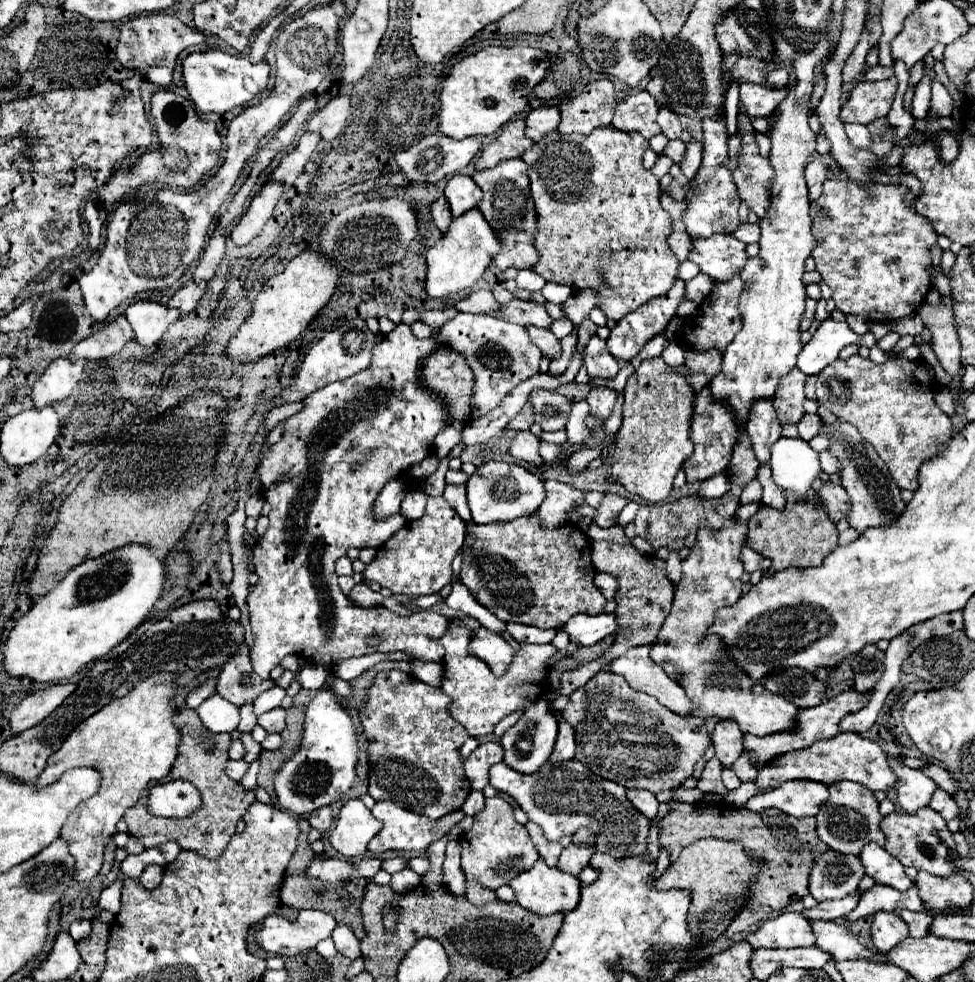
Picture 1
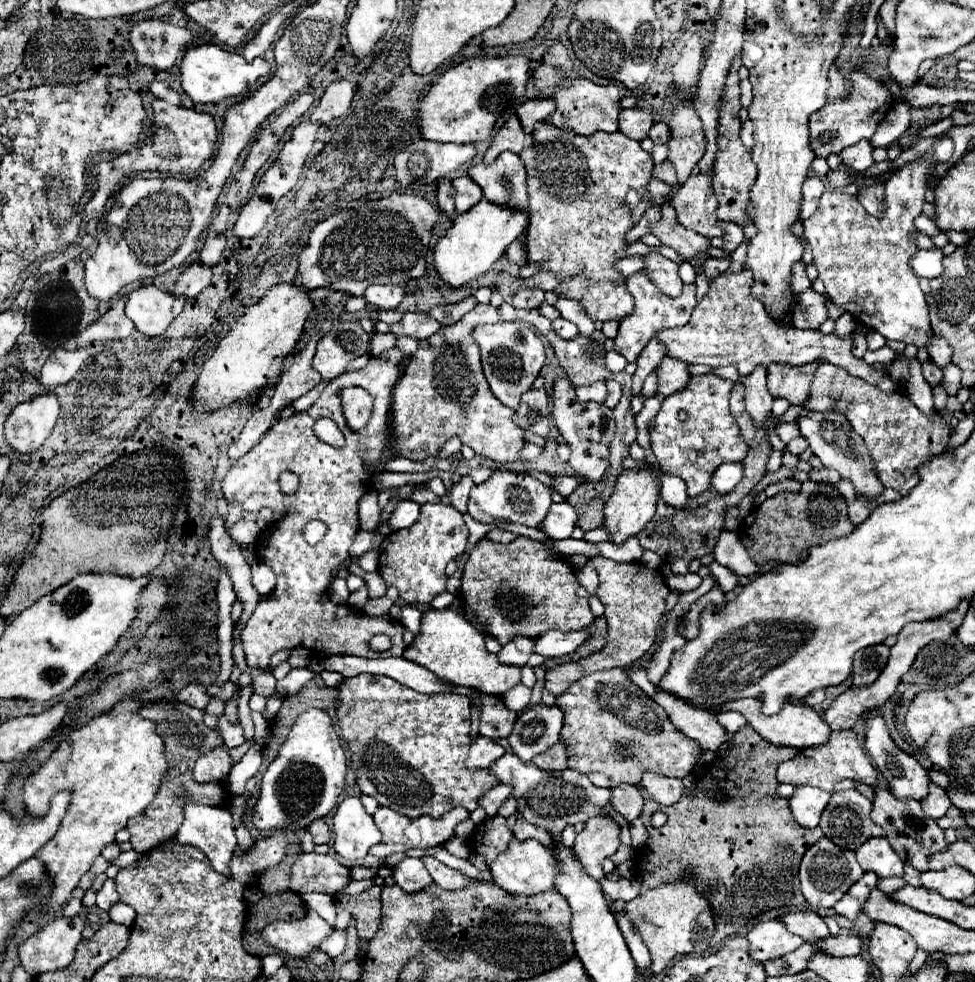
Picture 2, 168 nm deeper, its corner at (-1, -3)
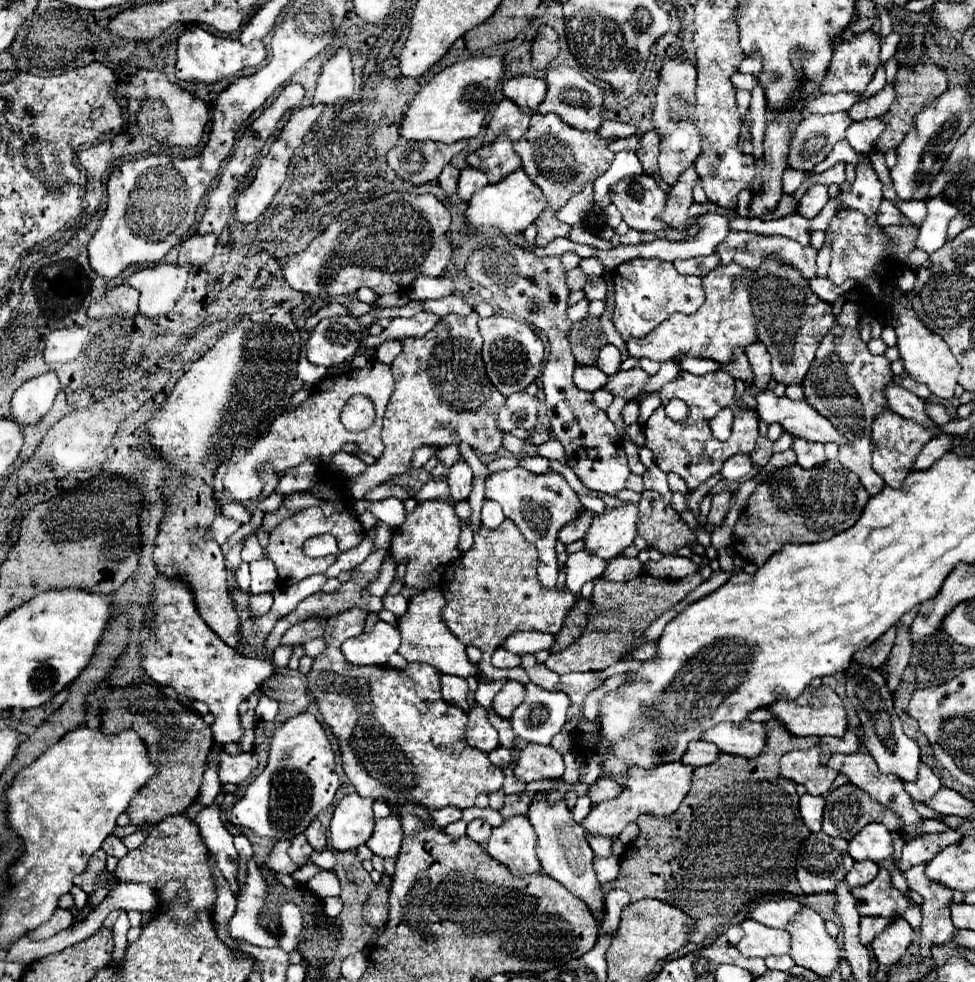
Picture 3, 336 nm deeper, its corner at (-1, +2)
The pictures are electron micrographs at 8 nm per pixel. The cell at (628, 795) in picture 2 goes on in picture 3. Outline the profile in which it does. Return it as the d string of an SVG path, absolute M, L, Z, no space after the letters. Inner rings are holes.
M599 778L595 784L591 784L589 798L593 804L599 804L609 798L617 798L621 792L623 792L623 788L617 782L613 782L611 778Z

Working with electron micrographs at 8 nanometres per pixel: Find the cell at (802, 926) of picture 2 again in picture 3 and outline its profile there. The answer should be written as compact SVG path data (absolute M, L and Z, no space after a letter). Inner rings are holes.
M785 898L785 900L777 900L777 902L765 902L759 908L751 910L749 916L761 924L767 924L771 928L779 928L785 930L787 924L803 910L805 906L795 900L795 898Z

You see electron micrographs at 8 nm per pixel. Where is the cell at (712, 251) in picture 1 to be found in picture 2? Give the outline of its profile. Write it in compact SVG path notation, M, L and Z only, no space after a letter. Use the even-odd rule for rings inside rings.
M669 201L661 205L661 219L649 225L649 231L663 243L673 247L677 253L681 253L687 259L699 257L703 251L709 249L707 237L701 237L693 231L687 231L683 225L679 225L675 217L675 209Z

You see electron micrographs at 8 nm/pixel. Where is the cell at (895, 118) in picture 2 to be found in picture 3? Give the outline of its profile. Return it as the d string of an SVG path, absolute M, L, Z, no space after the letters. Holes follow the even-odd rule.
M883 116L853 122L851 128L847 130L847 142L853 146L853 150L859 150L859 152L867 154L869 150L873 150L875 142L883 134L883 130L885 130Z

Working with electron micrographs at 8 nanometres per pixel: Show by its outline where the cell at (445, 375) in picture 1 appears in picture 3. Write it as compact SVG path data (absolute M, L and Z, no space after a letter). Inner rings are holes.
M479 314L445 316L431 332L421 338L401 338L403 352L393 360L395 378L393 396L383 416L383 456L367 472L349 480L349 494L361 500L369 490L389 480L389 476L411 470L413 452L419 446L435 444L469 444L477 454L497 454L503 436L497 428L497 412L505 404L503 394L491 384L481 360Z

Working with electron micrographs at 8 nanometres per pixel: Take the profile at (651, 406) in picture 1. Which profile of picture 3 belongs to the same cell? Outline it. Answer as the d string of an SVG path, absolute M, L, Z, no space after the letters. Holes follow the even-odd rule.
M625 502L617 508L607 508L593 518L593 524L585 536L585 550L601 556L603 560L615 558L621 550L633 544L637 536L639 504Z

